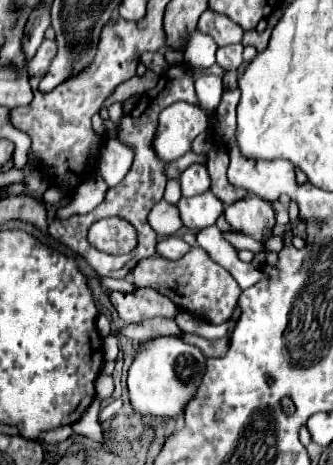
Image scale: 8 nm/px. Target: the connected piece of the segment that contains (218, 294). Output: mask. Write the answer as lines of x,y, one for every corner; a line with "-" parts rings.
193,246
189,254
179,260
165,260
159,256
151,256
141,260
137,268
133,268
133,284
135,288
155,288
157,292
165,294
179,310
187,310
211,324
223,324
231,318
237,300
241,296
241,288
231,276
231,272
217,262
213,262
205,250

